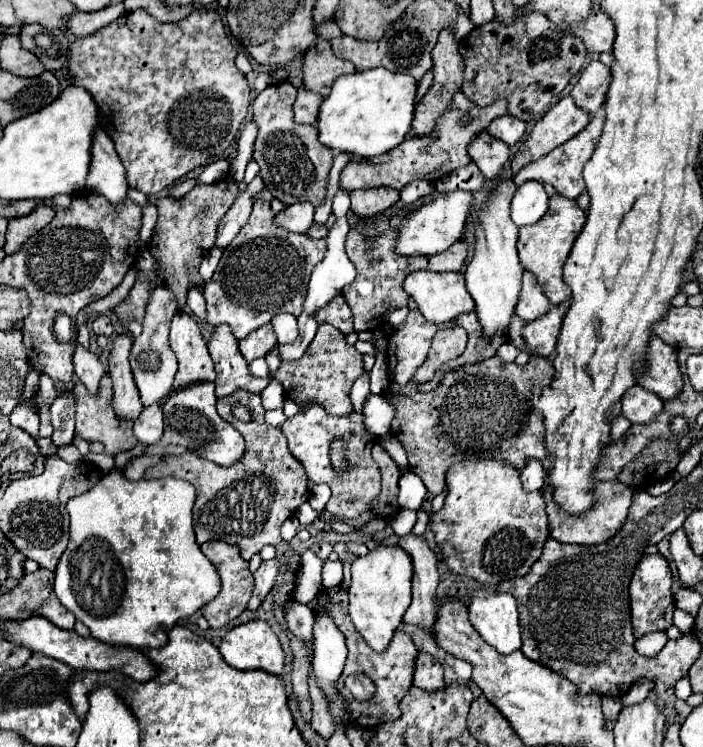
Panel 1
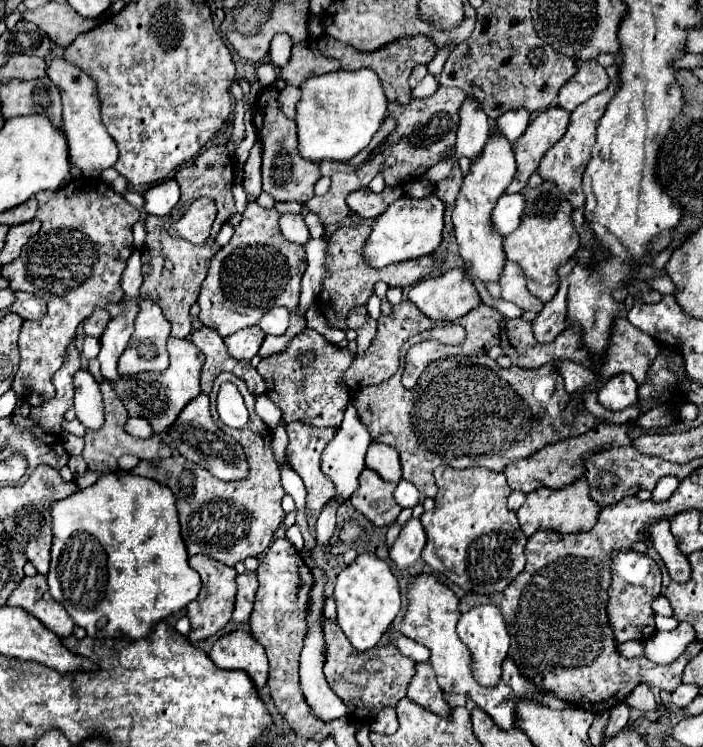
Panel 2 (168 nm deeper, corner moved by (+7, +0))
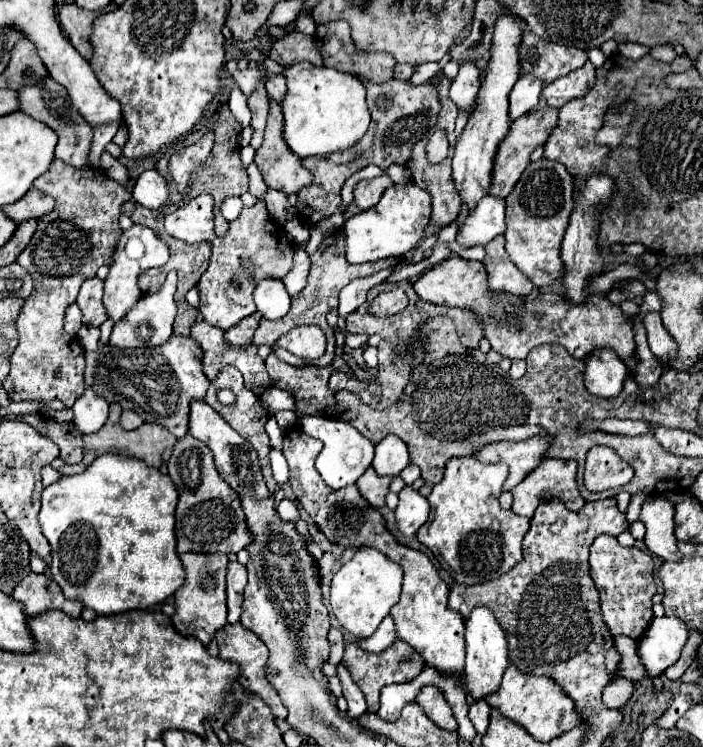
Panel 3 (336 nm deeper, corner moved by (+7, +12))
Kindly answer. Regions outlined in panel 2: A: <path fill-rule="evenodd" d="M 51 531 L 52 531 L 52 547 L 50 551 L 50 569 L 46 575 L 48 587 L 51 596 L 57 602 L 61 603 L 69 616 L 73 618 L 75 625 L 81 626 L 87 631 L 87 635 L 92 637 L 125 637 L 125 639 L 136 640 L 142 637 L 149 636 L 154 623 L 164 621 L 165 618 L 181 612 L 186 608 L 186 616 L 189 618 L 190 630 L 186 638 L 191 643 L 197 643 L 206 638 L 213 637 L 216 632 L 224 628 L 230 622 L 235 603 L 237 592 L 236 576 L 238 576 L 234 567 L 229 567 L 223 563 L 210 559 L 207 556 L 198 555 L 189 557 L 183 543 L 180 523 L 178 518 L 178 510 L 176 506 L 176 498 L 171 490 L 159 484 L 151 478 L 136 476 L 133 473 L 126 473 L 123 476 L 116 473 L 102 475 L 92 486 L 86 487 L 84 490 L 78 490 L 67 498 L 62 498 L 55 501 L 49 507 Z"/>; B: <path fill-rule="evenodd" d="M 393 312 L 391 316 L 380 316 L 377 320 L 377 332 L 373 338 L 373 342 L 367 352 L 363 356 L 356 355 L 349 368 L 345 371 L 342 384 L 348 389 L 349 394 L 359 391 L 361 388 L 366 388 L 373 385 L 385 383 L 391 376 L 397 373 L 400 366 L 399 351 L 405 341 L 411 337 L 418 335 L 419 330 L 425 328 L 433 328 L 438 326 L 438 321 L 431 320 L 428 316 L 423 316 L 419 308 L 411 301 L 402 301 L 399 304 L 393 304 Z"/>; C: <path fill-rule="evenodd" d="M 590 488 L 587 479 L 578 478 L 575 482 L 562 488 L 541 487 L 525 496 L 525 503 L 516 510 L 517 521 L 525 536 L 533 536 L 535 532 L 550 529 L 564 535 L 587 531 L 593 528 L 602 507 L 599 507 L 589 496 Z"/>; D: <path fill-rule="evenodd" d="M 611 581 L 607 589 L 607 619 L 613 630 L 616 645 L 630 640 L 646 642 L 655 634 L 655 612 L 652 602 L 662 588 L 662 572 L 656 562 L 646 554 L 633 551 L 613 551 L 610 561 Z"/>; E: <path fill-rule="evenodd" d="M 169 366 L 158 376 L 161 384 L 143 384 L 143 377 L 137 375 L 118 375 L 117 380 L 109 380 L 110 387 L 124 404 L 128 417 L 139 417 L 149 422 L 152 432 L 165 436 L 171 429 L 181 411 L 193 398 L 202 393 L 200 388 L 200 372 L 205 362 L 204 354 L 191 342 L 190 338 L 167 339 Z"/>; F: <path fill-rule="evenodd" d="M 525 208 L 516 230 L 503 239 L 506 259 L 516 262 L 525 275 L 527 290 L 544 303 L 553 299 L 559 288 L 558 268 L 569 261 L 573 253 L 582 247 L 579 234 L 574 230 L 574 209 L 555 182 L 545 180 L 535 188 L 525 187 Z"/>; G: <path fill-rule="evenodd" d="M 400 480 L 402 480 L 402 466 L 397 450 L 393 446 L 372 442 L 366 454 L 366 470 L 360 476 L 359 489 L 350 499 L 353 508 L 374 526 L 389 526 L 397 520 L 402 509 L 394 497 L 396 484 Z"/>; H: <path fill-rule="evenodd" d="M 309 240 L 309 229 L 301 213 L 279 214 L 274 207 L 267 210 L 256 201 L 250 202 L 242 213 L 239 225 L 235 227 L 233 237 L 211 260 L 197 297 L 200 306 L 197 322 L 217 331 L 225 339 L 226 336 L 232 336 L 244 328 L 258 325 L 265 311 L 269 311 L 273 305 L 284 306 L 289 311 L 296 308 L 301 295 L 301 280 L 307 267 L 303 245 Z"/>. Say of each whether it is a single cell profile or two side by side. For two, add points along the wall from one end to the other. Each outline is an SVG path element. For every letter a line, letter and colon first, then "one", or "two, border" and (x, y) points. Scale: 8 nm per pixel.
A: two, border (190, 557), (187, 563), (200, 578), (201, 586), (196, 596), (186, 607)
B: one
C: one
D: one
E: one
F: one
G: two, border (366, 469), (374, 471), (386, 481), (395, 484)
H: two, border (280, 214), (277, 220), (280, 232), (290, 241), (302, 245)

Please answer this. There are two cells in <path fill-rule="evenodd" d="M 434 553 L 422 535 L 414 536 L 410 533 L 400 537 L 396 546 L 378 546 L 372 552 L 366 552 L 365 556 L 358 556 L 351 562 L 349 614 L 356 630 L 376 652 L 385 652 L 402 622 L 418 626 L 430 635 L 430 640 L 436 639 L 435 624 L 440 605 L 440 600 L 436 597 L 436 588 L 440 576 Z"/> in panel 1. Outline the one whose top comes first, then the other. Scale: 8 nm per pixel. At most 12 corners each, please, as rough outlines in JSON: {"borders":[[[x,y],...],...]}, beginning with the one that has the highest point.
{"borders":[[[422,535],[397,545],[414,565],[412,600],[403,622],[435,640],[440,576]],[[378,546],[351,562],[349,614],[385,652],[412,600],[412,558]]]}

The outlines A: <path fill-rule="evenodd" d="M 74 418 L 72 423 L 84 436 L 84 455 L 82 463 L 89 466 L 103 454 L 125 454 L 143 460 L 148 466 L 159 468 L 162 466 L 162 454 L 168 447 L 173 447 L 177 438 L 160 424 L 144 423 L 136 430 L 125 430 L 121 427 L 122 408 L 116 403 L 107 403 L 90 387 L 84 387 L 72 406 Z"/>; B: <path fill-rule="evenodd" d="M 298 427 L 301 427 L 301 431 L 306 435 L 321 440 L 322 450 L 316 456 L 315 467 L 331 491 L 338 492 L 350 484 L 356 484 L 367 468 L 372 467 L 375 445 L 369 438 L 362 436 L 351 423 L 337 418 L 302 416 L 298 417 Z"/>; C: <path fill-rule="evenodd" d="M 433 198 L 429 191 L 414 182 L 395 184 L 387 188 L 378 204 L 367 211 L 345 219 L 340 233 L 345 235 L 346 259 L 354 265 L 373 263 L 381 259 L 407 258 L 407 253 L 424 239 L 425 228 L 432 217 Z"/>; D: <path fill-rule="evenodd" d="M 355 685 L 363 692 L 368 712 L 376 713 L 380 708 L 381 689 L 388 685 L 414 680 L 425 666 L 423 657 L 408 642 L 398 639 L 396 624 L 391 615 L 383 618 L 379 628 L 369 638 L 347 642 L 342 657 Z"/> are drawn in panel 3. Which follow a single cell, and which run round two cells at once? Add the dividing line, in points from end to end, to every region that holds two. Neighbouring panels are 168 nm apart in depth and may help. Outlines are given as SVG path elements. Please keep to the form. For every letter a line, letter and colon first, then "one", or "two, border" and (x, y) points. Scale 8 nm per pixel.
A: two, border (110, 403), (107, 419), (104, 424), (92, 433), (84, 435)
B: one
C: one
D: two, border (397, 639), (377, 652), (363, 648), (358, 641)

